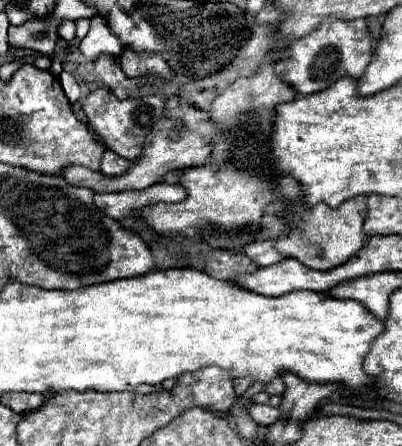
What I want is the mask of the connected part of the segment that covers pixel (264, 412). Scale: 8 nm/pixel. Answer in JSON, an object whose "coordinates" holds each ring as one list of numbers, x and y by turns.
{"coordinates":[[251,403,249,409,247,409,249,417,259,423,259,425,273,425,277,419,279,419,279,409,277,407,269,407,269,405,257,405,257,403]]}

